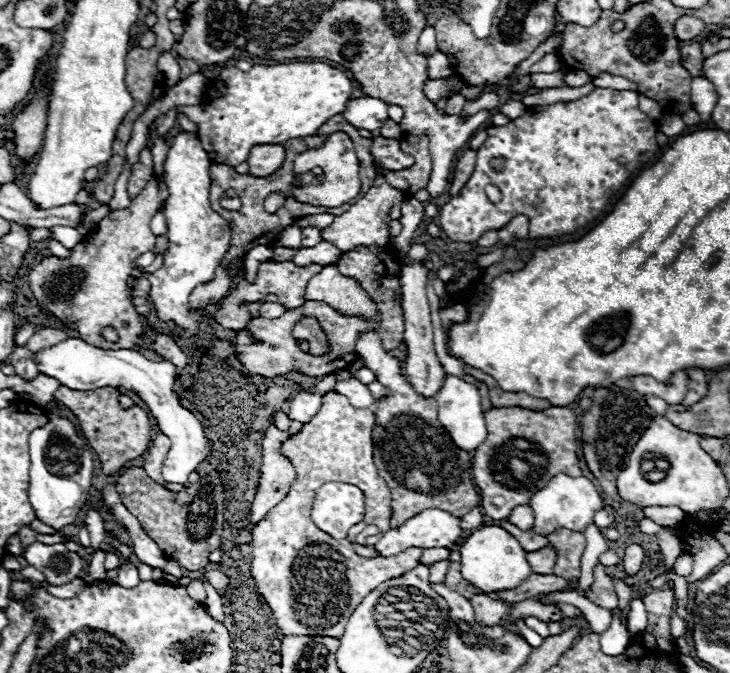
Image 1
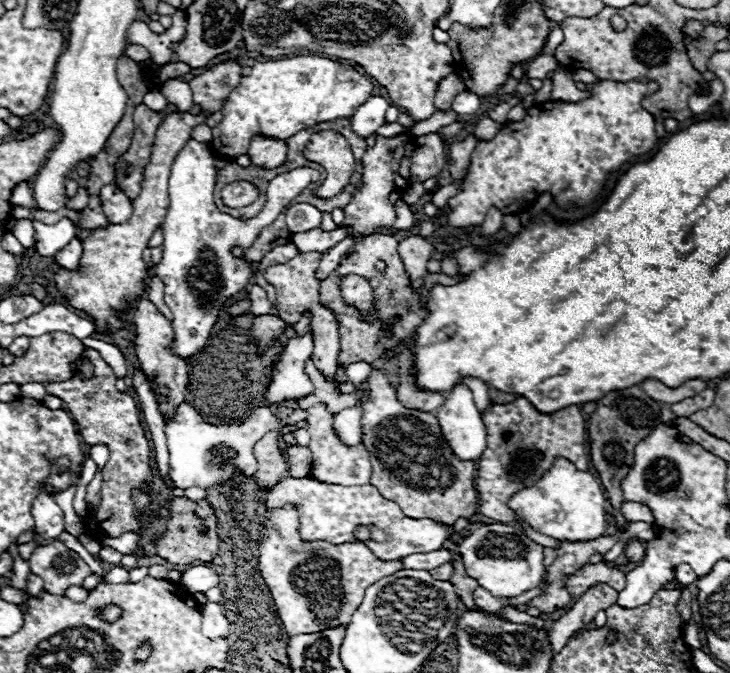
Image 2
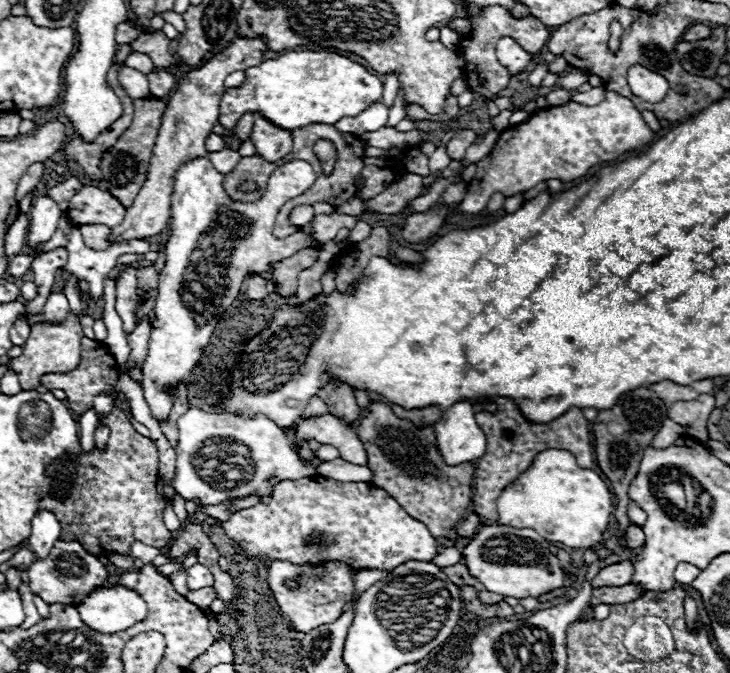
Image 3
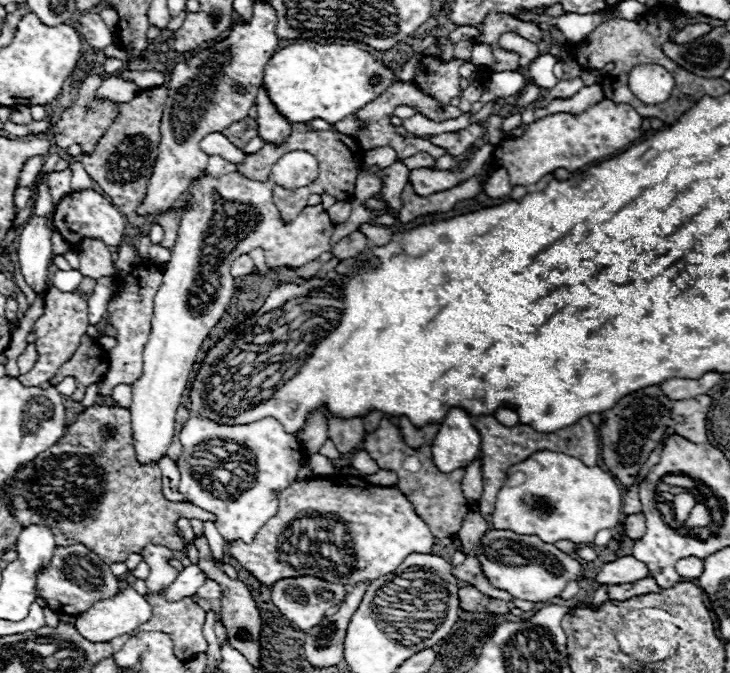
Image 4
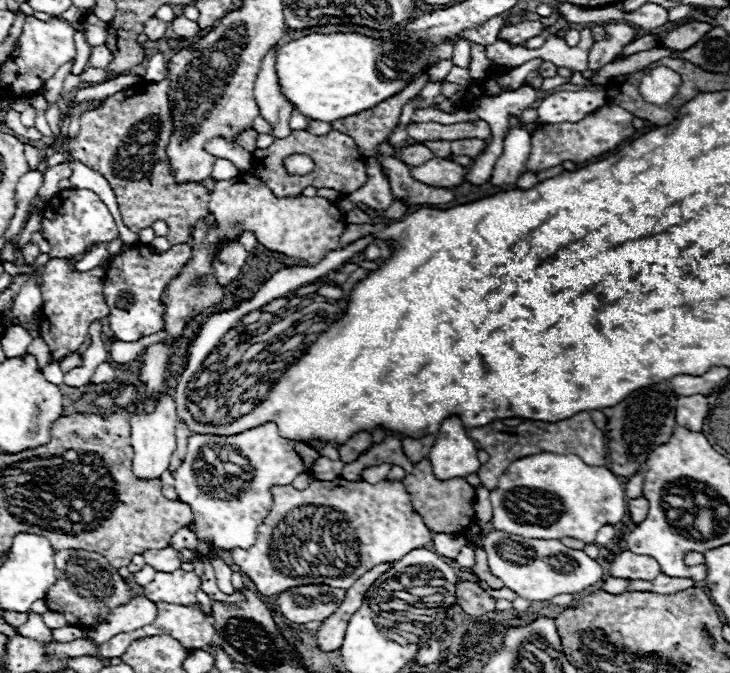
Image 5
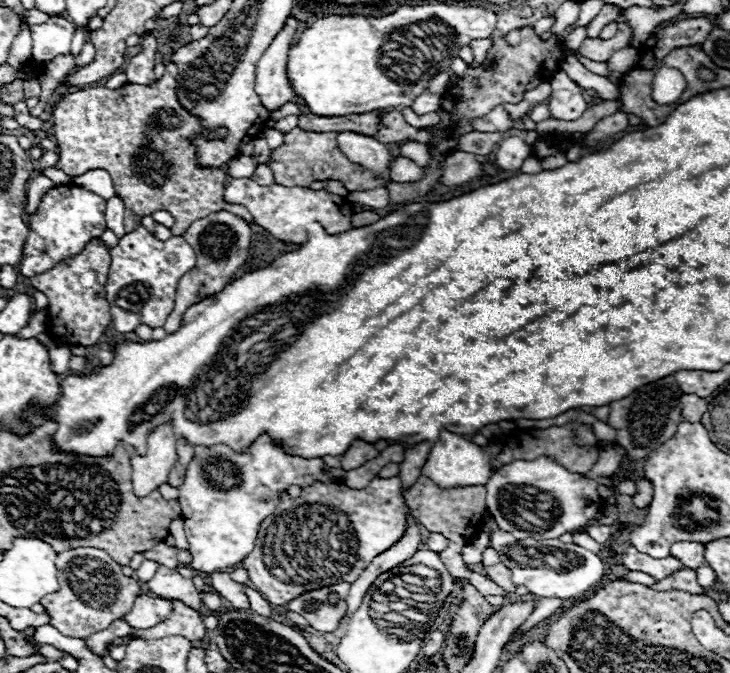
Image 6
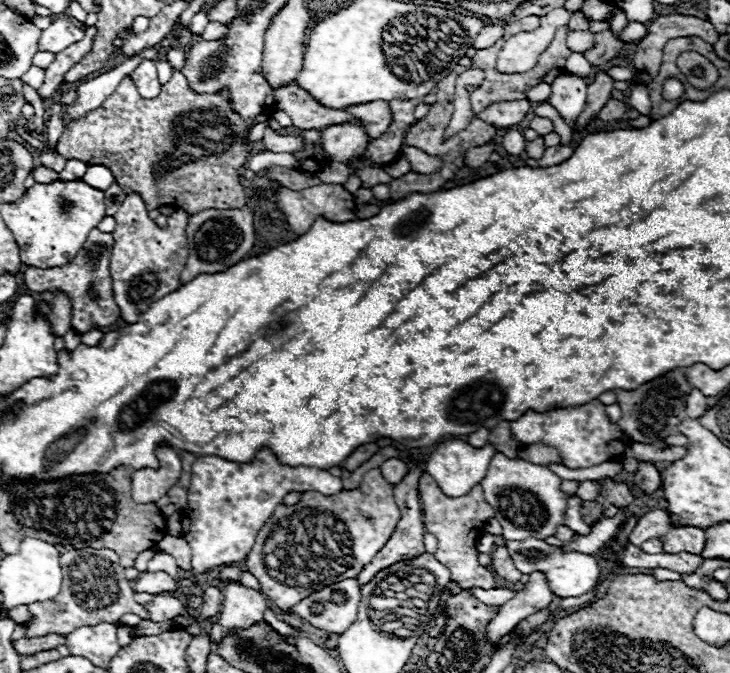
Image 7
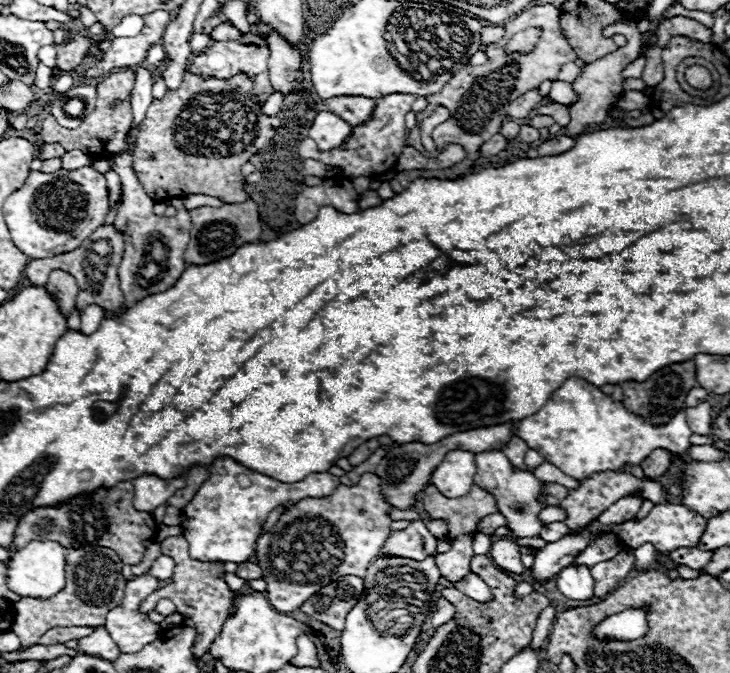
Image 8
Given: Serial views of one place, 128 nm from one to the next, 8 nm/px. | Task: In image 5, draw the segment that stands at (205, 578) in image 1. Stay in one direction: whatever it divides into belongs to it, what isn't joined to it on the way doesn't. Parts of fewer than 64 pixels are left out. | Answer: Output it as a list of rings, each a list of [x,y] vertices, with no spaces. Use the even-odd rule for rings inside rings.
[[[176,570],[176,572],[170,572],[170,574],[156,572],[156,578],[148,586],[144,586],[144,596],[148,596],[154,602],[170,602],[170,604],[182,604],[182,606],[198,606],[202,610],[200,602],[196,600],[196,590],[198,588],[200,588],[200,578],[194,572],[184,572],[184,570]]]

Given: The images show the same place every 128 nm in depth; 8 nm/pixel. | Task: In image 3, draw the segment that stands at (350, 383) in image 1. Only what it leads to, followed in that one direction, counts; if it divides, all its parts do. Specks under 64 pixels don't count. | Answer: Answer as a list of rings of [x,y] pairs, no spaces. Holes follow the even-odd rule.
[[[320,416],[320,418],[304,418],[296,424],[298,440],[316,440],[320,444],[332,444],[340,450],[340,456],[352,464],[366,466],[366,450],[354,432],[354,426],[346,426],[336,416]]]

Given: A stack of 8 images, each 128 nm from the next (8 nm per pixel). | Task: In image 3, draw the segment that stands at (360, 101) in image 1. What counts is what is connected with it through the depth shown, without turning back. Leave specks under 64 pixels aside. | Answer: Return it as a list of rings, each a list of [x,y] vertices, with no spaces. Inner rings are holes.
[[[378,102],[378,104],[368,106],[368,110],[360,112],[356,118],[338,120],[334,126],[342,132],[352,132],[352,134],[360,136],[364,132],[374,132],[374,130],[386,126],[386,122],[388,122],[388,108],[382,102]]]

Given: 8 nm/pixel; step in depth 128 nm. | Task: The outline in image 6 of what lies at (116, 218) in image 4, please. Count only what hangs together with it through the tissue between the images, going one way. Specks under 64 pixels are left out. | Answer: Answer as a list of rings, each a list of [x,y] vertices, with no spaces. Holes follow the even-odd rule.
[[[66,184],[66,186],[56,186],[48,190],[36,208],[34,214],[28,216],[30,232],[24,240],[24,256],[20,262],[20,274],[22,276],[34,276],[42,274],[62,260],[68,260],[72,256],[78,256],[84,246],[102,234],[106,228],[104,220],[104,210],[106,210],[106,200],[100,198],[98,194],[84,190],[76,184]]]

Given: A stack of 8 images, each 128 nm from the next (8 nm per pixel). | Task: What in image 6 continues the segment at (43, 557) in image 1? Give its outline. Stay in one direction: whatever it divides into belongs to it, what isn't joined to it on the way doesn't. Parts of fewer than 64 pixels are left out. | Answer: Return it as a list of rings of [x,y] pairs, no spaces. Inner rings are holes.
[[[76,548],[60,552],[56,558],[60,572],[60,590],[52,596],[44,596],[40,604],[48,614],[48,624],[58,628],[64,636],[86,638],[94,632],[108,628],[116,618],[132,610],[140,584],[134,578],[122,574],[122,566],[116,564],[104,550]]]

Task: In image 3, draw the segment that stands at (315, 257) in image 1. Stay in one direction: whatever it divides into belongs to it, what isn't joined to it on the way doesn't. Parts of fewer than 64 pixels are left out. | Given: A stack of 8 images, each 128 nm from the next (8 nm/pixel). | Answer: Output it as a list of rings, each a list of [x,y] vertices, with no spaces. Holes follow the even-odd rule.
[[[336,210],[332,214],[318,214],[314,220],[314,238],[322,246],[328,240],[332,240],[340,228],[354,228],[356,222],[358,222],[356,216],[340,214]]]

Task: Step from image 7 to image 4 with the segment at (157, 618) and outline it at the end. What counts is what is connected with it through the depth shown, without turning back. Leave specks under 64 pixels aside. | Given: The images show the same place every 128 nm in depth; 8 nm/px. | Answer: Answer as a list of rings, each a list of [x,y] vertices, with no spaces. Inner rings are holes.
[[[126,588],[120,594],[116,594],[114,598],[104,598],[100,602],[92,604],[92,608],[88,612],[80,614],[76,618],[76,630],[90,642],[108,642],[116,636],[136,630],[140,624],[146,624],[150,618],[152,618],[152,608],[150,608],[148,600],[142,594],[138,594],[136,590]]]

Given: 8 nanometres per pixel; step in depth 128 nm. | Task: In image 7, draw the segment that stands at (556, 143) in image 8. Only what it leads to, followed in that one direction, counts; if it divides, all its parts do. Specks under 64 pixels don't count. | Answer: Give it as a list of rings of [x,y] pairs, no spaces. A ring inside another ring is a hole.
[[[558,144],[558,146],[552,146],[552,148],[546,148],[544,150],[544,156],[538,160],[540,166],[554,166],[554,164],[560,164],[564,162],[564,158],[570,158],[574,152],[574,146],[568,144]]]

